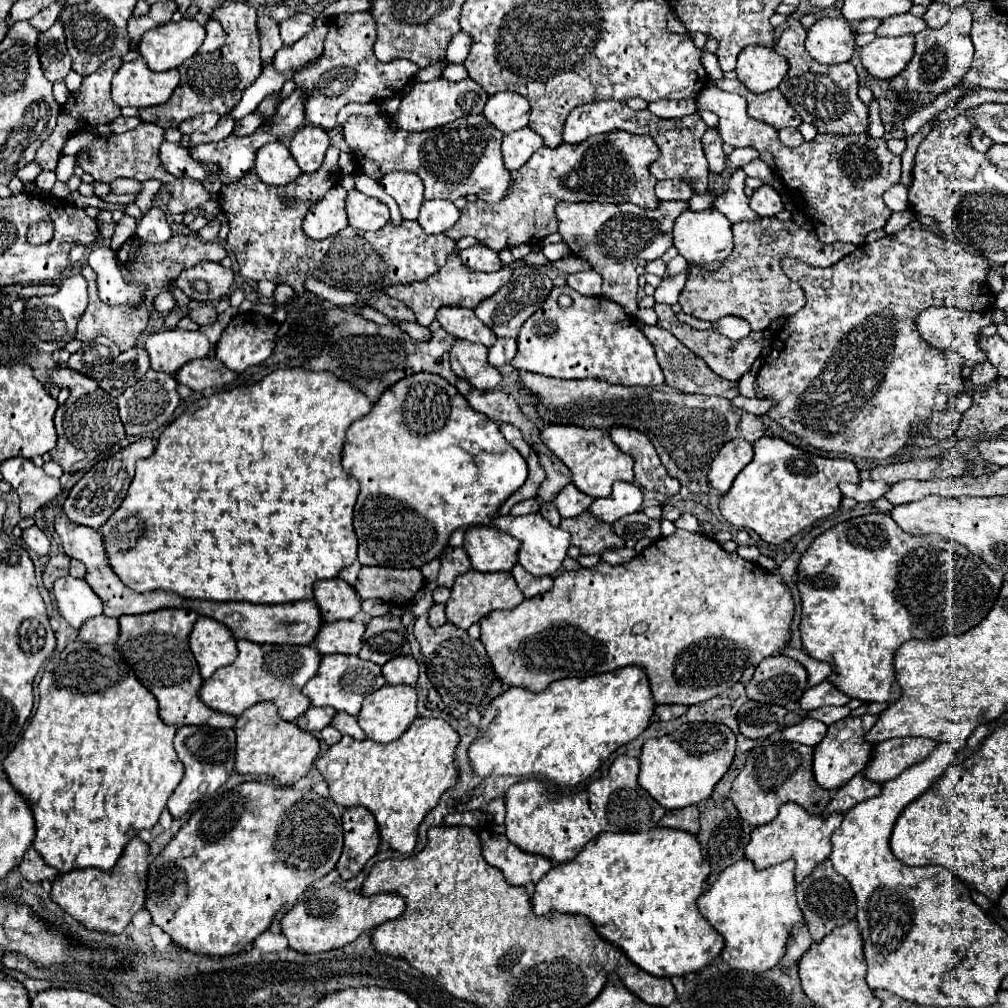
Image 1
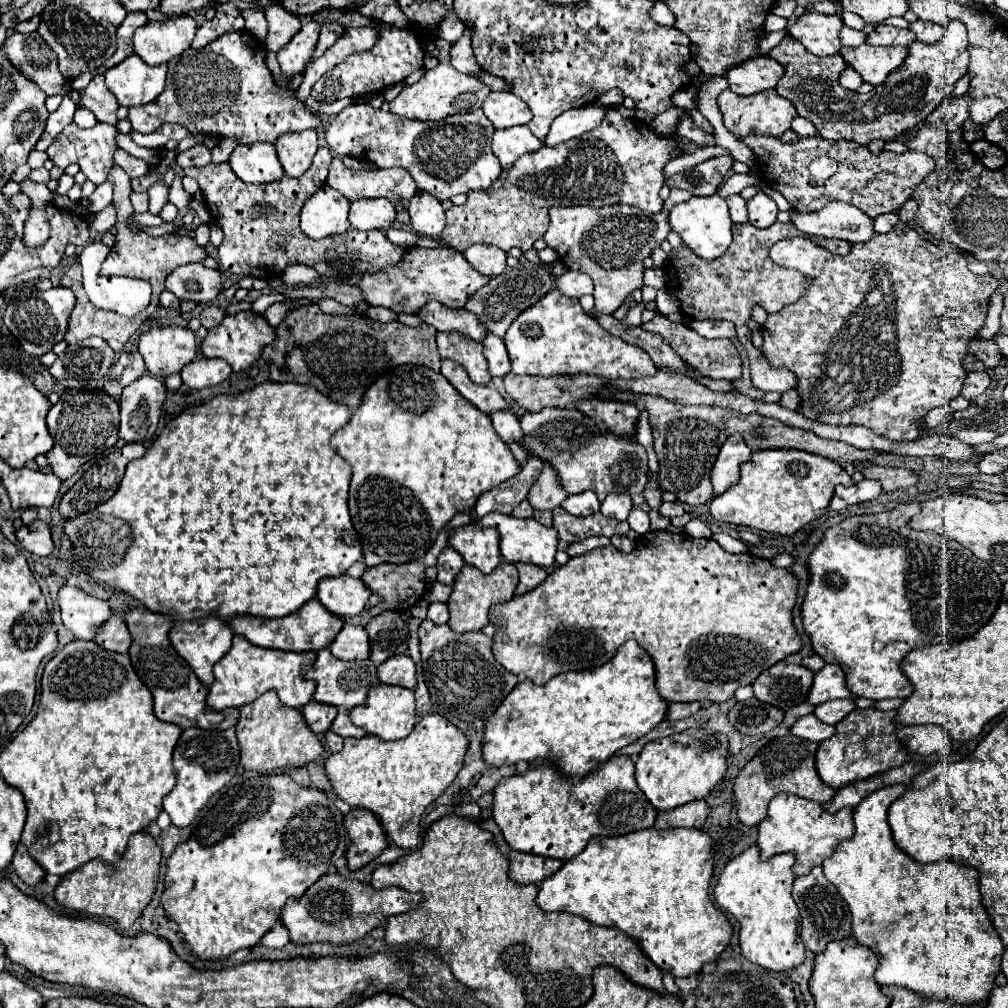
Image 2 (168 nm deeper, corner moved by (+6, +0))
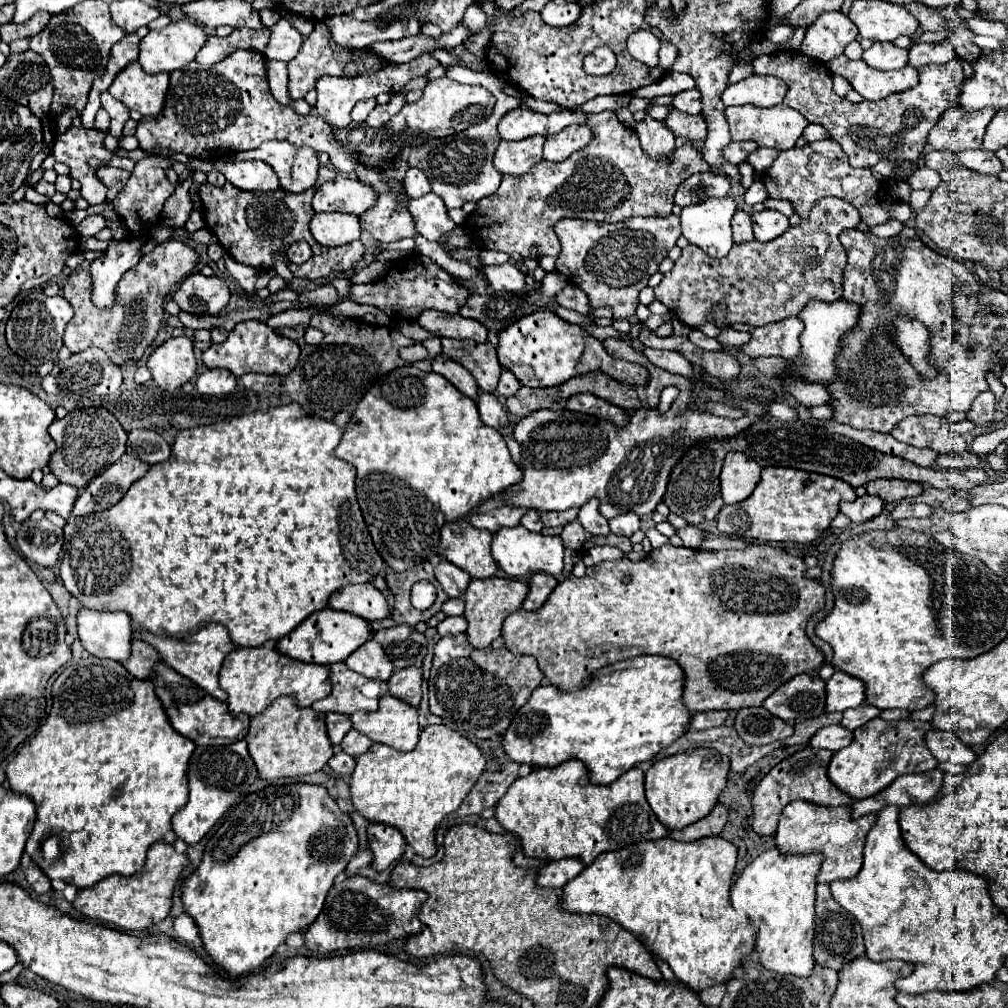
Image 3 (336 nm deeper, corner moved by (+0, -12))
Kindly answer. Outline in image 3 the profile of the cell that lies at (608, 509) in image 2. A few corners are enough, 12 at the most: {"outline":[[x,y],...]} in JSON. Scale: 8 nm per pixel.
{"outline":[[634,513],[610,519],[610,531],[630,537],[640,529]]}

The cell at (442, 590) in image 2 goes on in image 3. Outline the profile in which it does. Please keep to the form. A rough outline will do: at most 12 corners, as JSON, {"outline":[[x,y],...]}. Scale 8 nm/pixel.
{"outline":[[448,599],[442,603],[444,615],[462,615],[464,599]]}

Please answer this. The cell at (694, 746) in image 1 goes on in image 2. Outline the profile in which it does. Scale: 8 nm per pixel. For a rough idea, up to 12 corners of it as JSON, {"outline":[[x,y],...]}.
{"outline":[[688,729],[648,743],[636,781],[658,811],[704,799],[728,739]]}

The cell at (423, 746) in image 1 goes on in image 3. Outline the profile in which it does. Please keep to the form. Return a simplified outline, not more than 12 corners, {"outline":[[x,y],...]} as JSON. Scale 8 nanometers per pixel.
{"outline":[[446,725],[356,757],[352,805],[416,855],[486,759]]}

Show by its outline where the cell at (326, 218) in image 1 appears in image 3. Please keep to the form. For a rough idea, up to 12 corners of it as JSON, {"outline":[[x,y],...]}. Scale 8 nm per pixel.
{"outline":[[314,213],[310,233],[324,247],[360,239],[350,213]]}

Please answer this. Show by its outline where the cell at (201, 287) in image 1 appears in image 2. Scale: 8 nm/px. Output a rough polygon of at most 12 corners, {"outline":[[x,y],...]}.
{"outline":[[202,263],[174,269],[166,289],[208,303],[220,293],[220,271]]}

